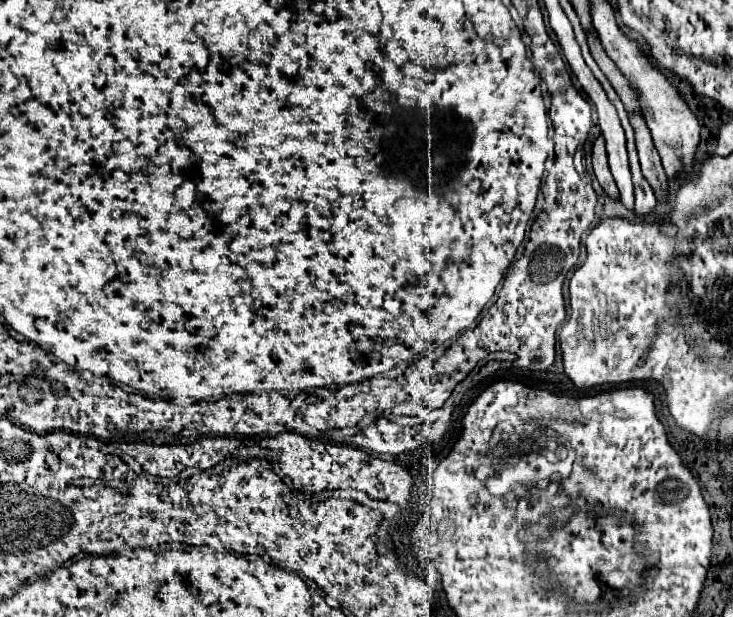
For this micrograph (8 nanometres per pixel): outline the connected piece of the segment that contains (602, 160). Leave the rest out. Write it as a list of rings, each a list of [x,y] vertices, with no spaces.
[[[599,136],[593,144],[593,170],[595,170],[595,176],[601,184],[601,188],[605,190],[605,194],[617,198],[619,190],[615,186],[615,180],[613,180],[609,164],[607,164],[607,150],[605,150],[605,138],[603,136]]]

